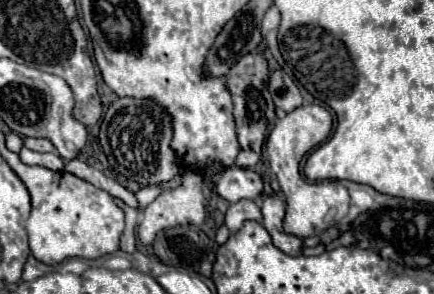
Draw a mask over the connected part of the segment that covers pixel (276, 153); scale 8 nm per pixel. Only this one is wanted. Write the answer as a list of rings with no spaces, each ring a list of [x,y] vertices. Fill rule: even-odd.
[[[302,105],[296,111],[288,113],[282,117],[274,129],[268,135],[266,141],[266,153],[268,153],[268,163],[272,173],[276,175],[284,195],[286,195],[286,219],[284,219],[284,231],[296,237],[310,237],[310,235],[320,235],[328,227],[334,227],[340,223],[350,205],[350,195],[348,189],[335,180],[324,180],[321,182],[308,182],[302,179],[298,171],[298,163],[304,154],[318,147],[332,129],[332,115],[320,107],[320,105]]]

